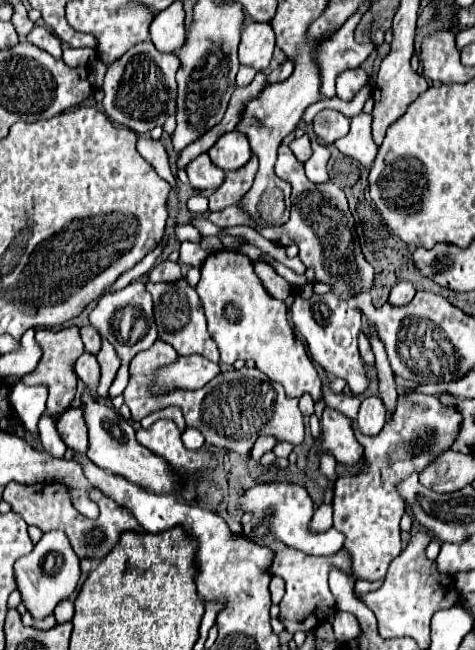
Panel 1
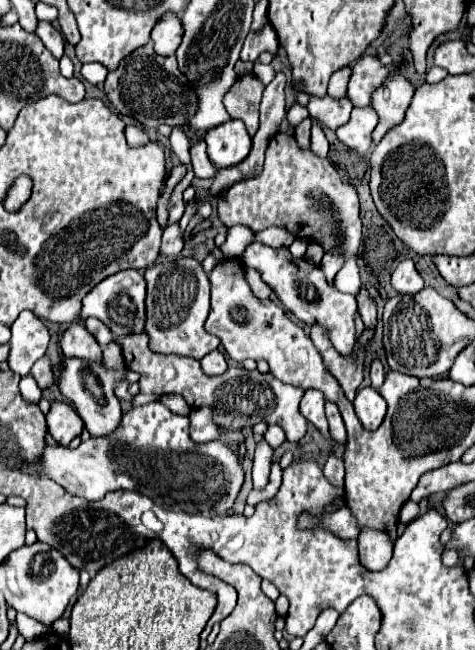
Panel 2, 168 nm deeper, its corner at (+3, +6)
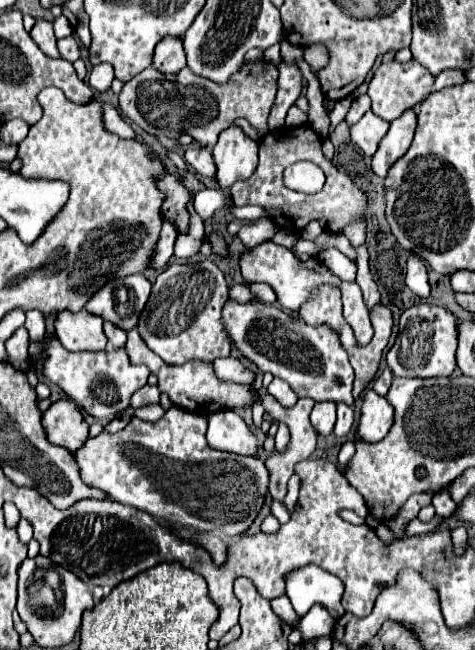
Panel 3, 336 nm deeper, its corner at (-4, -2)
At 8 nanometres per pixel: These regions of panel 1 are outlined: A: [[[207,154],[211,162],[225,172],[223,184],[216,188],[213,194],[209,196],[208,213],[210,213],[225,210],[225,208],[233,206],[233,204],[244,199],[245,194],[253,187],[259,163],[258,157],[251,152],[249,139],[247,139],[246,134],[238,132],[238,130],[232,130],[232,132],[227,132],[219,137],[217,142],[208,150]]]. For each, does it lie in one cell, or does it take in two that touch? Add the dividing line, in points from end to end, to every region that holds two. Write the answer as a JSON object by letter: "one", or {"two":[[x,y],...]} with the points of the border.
{"A":{"two":[[252,154],[243,165],[225,172]]}}

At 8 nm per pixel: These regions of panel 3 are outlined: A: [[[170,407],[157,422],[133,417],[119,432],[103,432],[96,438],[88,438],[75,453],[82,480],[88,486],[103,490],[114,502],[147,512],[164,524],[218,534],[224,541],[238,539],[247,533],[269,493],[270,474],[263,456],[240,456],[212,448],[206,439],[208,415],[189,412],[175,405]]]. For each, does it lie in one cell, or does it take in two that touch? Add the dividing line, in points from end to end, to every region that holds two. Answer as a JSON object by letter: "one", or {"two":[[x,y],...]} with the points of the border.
{"A":"one"}

